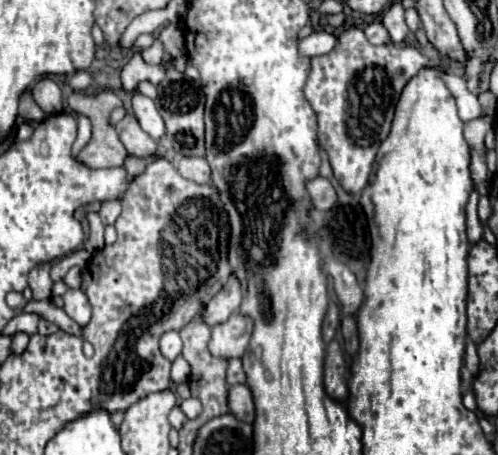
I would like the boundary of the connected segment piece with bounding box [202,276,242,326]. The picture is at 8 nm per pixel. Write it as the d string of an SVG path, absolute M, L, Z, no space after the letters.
M232 276L224 288L208 302L208 306L202 312L202 320L208 326L216 326L226 322L234 312L238 312L242 302L242 290L240 290L240 282L236 280L236 276Z

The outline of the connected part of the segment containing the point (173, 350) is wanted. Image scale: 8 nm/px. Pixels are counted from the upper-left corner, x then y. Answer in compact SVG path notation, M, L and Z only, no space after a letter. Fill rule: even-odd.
M170 330L166 332L162 338L160 338L160 352L172 362L180 352L182 352L182 340L180 340L180 334L176 330Z

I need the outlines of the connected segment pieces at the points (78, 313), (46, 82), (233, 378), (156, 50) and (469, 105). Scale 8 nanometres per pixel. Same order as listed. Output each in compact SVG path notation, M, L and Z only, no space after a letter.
M68 290L64 296L64 312L76 320L80 326L88 324L90 316L92 316L92 308L88 302L88 296L82 290Z
M42 78L32 86L32 96L36 104L44 110L44 114L60 114L62 112L62 92L58 84L50 78Z
M238 358L228 362L226 382L228 382L228 384L244 384L244 382L246 382L246 376L244 376L244 372L242 372L242 362L240 362Z
M156 38L156 40L154 40L154 44L152 44L148 50L142 50L140 54L142 54L144 62L148 62L148 64L160 64L162 54L164 54L164 48L162 48L160 38Z
M444 74L444 80L446 84L450 86L456 102L458 102L458 112L460 112L460 118L462 122L470 122L470 120L476 120L482 116L482 108L478 104L478 100L464 88L464 80L458 78L458 76L452 76L452 74Z

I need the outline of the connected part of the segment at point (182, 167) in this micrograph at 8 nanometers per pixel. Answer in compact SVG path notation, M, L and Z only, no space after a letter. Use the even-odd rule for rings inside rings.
M182 158L178 164L178 170L186 180L192 180L196 184L210 182L210 168L204 158Z

